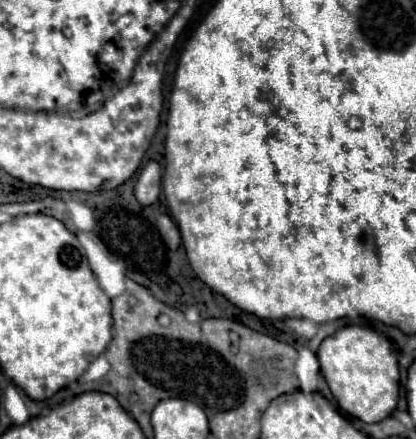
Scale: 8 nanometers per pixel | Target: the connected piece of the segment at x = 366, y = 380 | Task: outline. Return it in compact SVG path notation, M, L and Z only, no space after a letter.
M350 325L326 337L316 355L332 395L348 415L358 417L364 423L374 423L386 419L396 409L400 371L398 351L390 343L390 339L378 335L368 327Z

